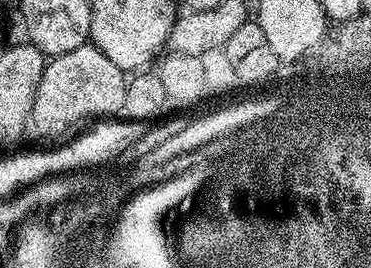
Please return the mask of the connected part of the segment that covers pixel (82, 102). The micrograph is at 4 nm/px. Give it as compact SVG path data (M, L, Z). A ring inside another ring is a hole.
M90 42L83 48L53 57L36 89L36 102L32 104L30 115L32 132L46 140L54 140L50 142L67 142L91 122L117 117L124 109L127 79L127 73Z

